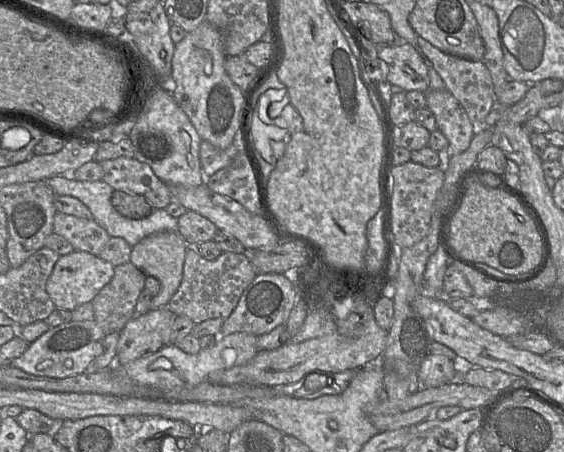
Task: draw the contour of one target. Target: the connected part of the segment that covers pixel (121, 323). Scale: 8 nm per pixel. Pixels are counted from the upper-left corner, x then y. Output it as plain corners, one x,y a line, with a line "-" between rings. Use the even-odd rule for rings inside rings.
131,262
115,267
112,280
94,298
94,320
105,334
120,333
135,316
146,275

